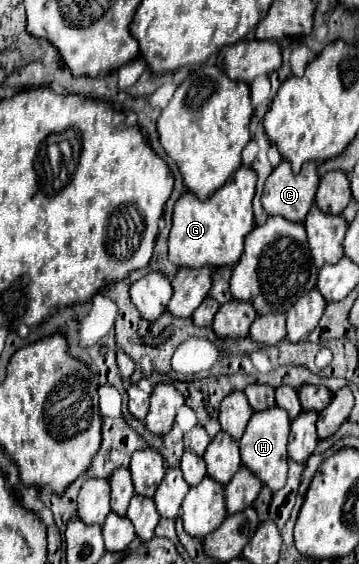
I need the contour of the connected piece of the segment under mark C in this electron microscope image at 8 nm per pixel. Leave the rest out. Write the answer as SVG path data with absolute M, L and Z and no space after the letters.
M283 160L269 180L261 196L263 208L269 216L283 216L291 222L303 222L313 206L319 186L319 174L315 162L305 162L299 174L291 172L291 164Z

